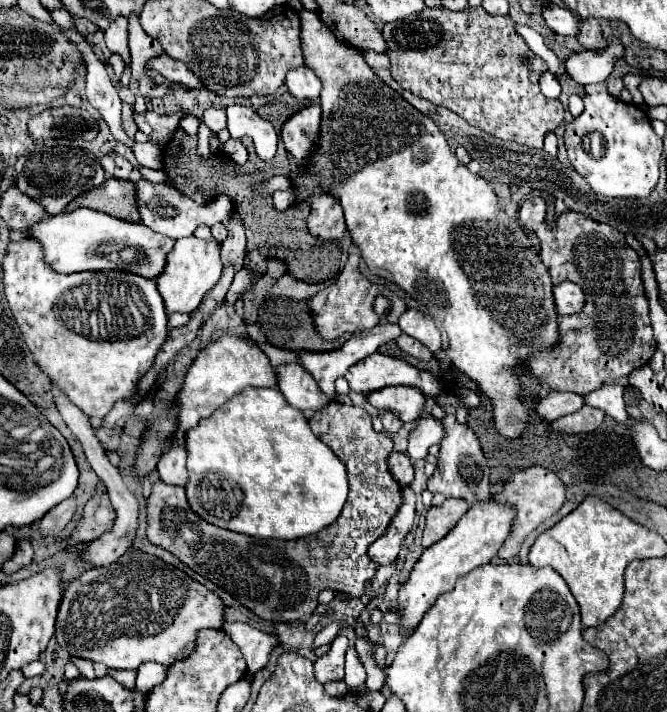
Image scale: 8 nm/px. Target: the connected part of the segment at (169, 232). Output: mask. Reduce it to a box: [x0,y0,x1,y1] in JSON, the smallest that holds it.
[135,179,231,239]

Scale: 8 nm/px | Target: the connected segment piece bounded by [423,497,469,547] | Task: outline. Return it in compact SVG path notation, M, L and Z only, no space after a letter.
M453 497L445 499L445 503L439 507L431 507L423 529L423 547L431 547L447 535L455 527L455 523L465 515L467 509L469 505L463 499Z

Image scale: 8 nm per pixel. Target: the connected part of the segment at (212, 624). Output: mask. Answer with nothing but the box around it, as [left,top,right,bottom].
[55,551,225,669]

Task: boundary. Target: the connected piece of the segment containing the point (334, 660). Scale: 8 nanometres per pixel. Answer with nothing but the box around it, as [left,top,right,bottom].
[315,635,349,683]

